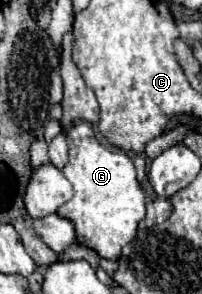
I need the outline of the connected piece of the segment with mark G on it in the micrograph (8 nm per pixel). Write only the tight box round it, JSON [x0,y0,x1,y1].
[58,123,146,261]

